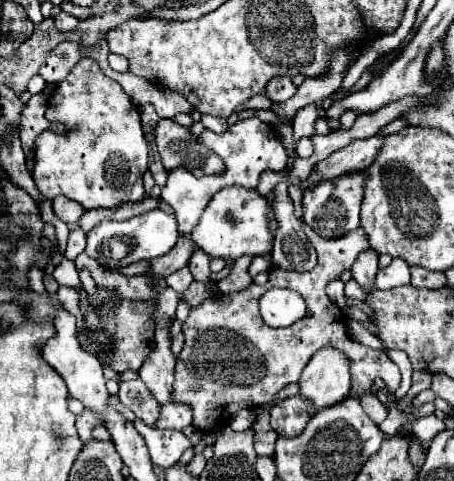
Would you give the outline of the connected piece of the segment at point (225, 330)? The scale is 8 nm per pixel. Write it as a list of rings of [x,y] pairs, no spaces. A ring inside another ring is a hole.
[[[305,223],[303,231],[317,253],[317,266],[311,272],[301,274],[295,270],[271,270],[267,284],[251,284],[237,294],[211,296],[203,304],[195,306],[189,320],[185,320],[185,346],[177,358],[173,400],[193,406],[193,426],[197,430],[215,430],[227,424],[229,416],[235,412],[271,402],[281,388],[299,380],[301,370],[321,346],[335,346],[351,356],[353,394],[367,390],[375,378],[381,378],[385,384],[401,382],[399,368],[385,352],[367,348],[349,338],[343,310],[325,294],[327,284],[337,280],[343,270],[349,270],[357,256],[367,250],[369,242],[365,230],[357,228],[333,240],[321,238]],[[267,288],[289,288],[299,292],[307,304],[307,314],[289,328],[265,326],[259,314],[259,298]]]

